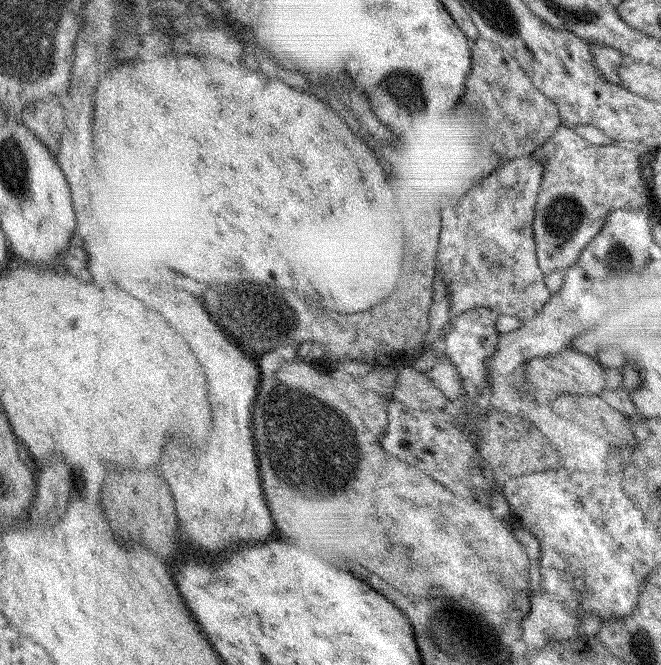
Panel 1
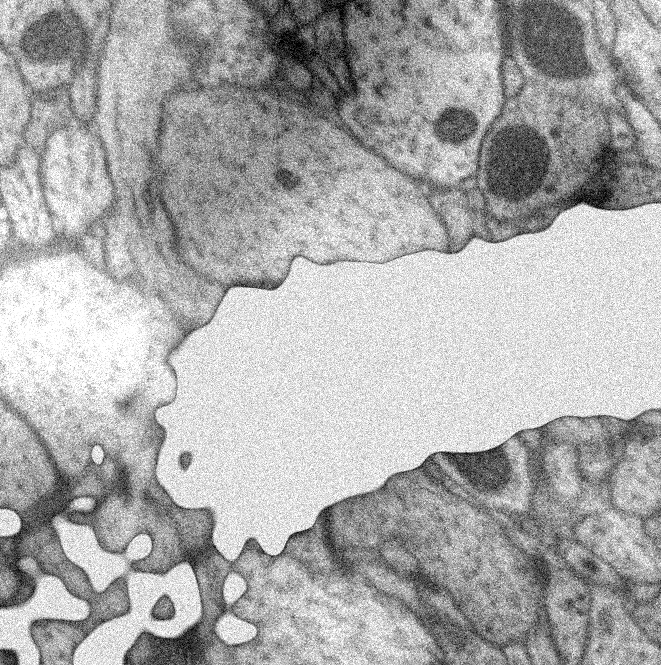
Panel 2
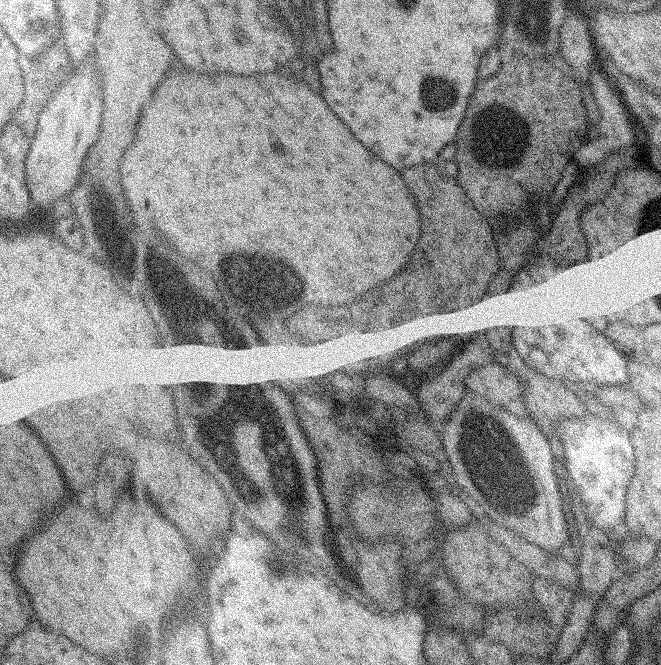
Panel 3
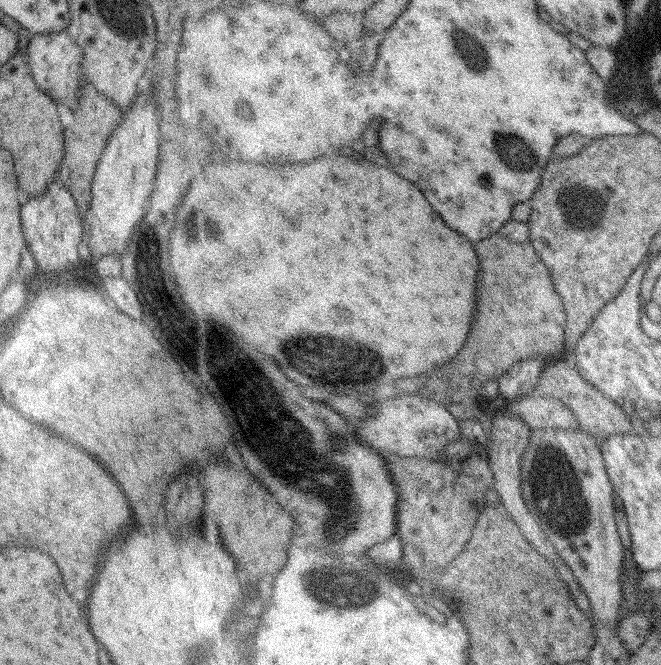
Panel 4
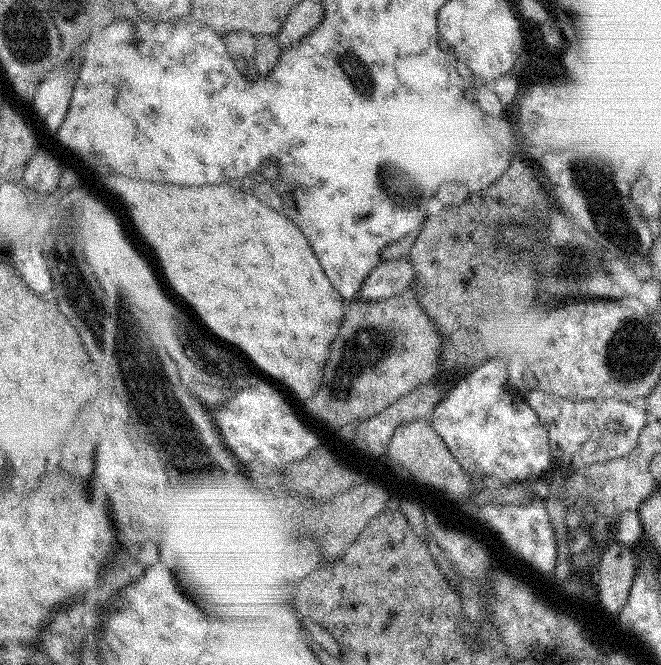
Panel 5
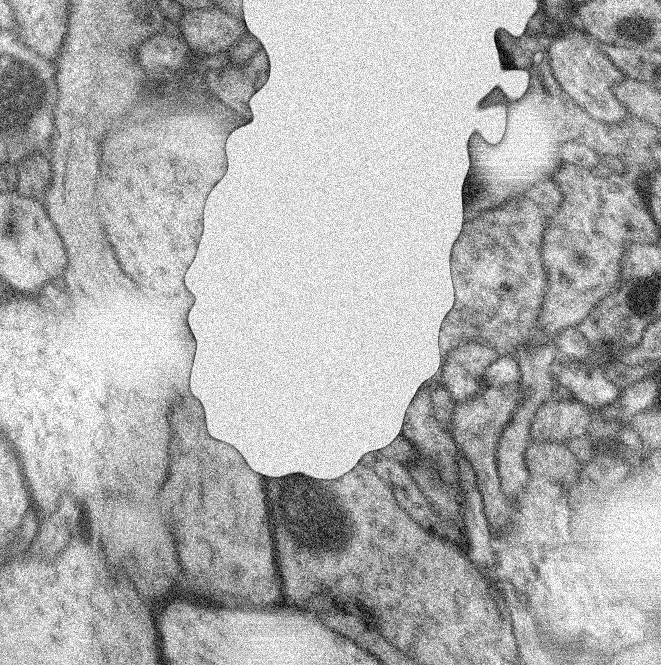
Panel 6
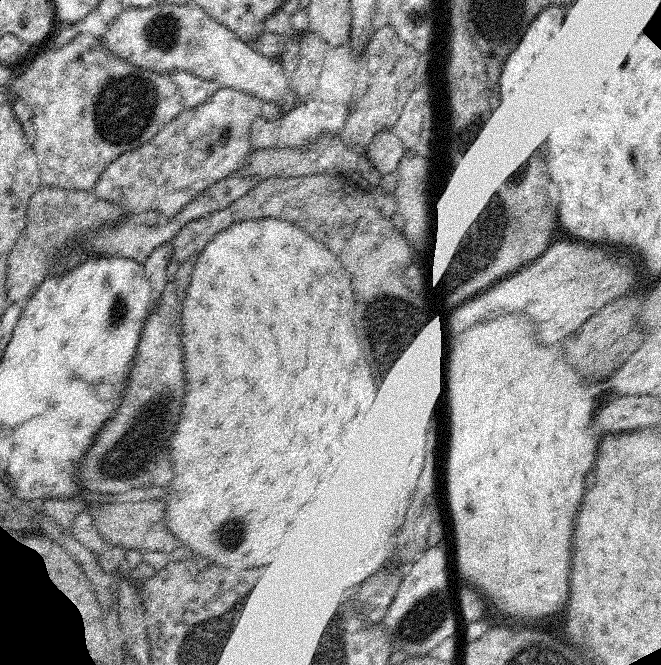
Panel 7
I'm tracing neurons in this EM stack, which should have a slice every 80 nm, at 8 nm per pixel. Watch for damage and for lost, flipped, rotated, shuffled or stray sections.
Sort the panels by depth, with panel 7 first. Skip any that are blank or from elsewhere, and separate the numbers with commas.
7, 1, 6, 2, 3, 4, 5

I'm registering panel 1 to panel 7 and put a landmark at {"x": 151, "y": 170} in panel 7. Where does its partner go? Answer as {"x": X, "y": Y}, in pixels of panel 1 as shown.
{"x": 502, "y": 216}

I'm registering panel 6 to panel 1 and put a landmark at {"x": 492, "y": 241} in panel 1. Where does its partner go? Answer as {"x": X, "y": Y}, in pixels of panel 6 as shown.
{"x": 491, "y": 281}

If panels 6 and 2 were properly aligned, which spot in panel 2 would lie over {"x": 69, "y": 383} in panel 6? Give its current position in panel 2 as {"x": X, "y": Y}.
{"x": 99, "y": 365}

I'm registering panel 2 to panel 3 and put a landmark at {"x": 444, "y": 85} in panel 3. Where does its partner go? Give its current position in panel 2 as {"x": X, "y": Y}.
{"x": 467, "y": 108}

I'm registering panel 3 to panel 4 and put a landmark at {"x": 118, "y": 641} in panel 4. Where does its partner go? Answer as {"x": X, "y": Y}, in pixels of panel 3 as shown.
{"x": 45, "y": 590}

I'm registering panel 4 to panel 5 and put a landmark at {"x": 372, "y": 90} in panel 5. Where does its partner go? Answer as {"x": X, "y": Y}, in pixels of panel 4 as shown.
{"x": 480, "y": 57}

